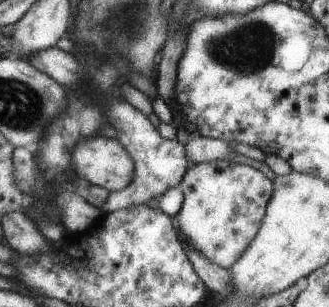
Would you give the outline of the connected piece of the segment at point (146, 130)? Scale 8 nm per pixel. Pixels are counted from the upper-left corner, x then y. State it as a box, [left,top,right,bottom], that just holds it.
[98,101,188,214]

